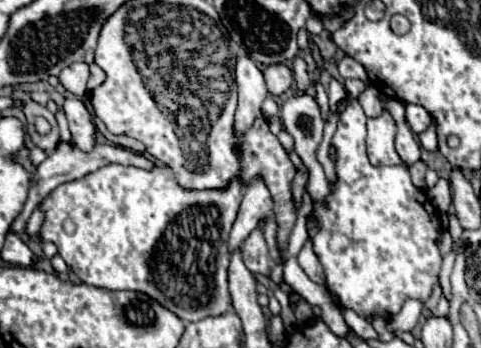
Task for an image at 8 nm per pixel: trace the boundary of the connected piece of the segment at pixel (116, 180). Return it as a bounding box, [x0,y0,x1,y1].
[40,164,244,322]

